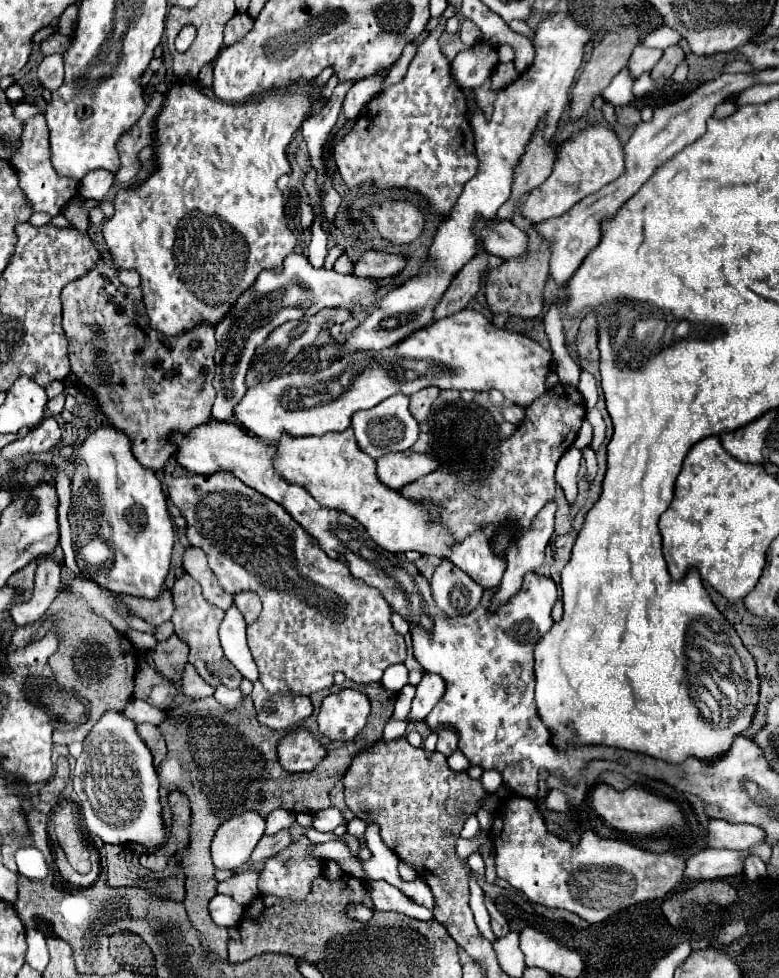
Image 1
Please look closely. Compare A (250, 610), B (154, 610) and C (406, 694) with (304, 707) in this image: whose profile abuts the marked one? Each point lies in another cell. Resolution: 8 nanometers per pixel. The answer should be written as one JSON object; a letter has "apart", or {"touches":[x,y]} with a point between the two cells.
{"A":"apart","B":"apart","C":"apart"}

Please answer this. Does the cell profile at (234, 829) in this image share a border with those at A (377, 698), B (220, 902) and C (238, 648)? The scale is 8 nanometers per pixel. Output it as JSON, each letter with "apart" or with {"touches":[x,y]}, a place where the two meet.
{"A":{"touches":[225,821]},"B":"apart","C":"apart"}

